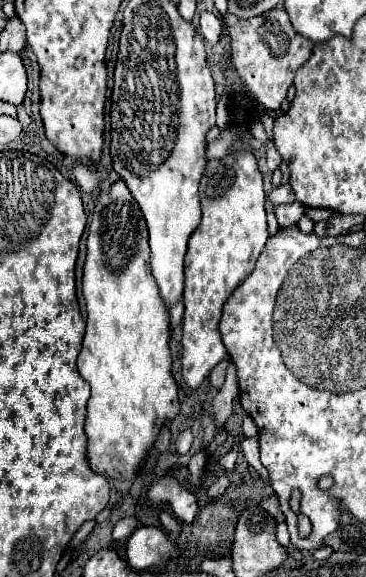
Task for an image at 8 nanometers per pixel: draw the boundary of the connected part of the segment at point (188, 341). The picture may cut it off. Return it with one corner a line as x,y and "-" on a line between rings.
238,148
238,150
228,152
228,154
226,154
224,158
220,158
220,160
210,160
210,162
206,164
204,176
202,176
202,180
200,180
200,200
202,200
202,222
200,222
200,226
194,230
194,234
192,234
190,240
188,240
188,252
186,252
186,264
184,264
186,286
184,286
184,300
182,300
182,302
184,302
184,308
186,308
186,310
184,310
184,320
182,320
182,330
184,330
184,336
182,336
182,348
184,348
184,354
182,354
182,374
184,374
184,380
188,382
188,386
192,386
192,388
198,388
198,386
202,384
202,380
210,374
210,370
212,370
222,358
226,358
226,348
224,348
224,344
222,344
220,330
218,330
220,316
222,316
222,304
226,302
226,298
230,296
230,292
252,272
252,268
254,268
254,264
256,264
260,252
262,252
264,246
266,246
268,236
270,236
270,234
268,234
267,212
264,210
264,206
266,206
266,194
264,194
262,174
260,174
260,170
258,170
258,164
256,164
256,158
254,158
252,152

